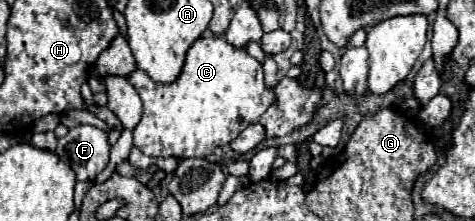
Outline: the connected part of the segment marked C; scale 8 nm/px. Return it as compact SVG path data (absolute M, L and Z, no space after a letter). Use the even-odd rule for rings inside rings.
M223 37L197 39L173 85L151 81L141 69L129 77L129 83L143 101L143 119L133 131L133 143L147 157L209 157L217 147L233 143L245 127L259 123L259 117L275 103L275 91L263 79L263 65Z

